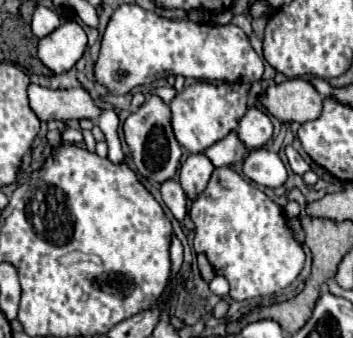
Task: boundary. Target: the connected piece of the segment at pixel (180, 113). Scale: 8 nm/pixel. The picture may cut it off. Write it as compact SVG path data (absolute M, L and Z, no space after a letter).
M198 81L184 87L170 103L170 109L172 109L172 129L178 143L190 153L202 153L212 143L220 141L238 127L240 119L246 113L246 85L240 83L212 85L206 81Z

